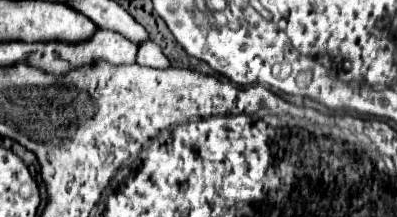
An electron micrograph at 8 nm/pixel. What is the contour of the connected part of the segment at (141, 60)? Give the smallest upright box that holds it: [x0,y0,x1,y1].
[135,39,169,69]

